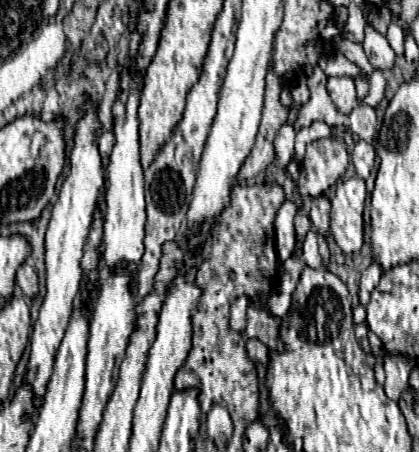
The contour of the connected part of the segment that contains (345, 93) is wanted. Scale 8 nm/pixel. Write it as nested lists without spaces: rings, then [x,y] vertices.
[[[346,76],[328,78],[328,94],[342,114],[350,114],[358,106],[352,78],[346,78]]]

